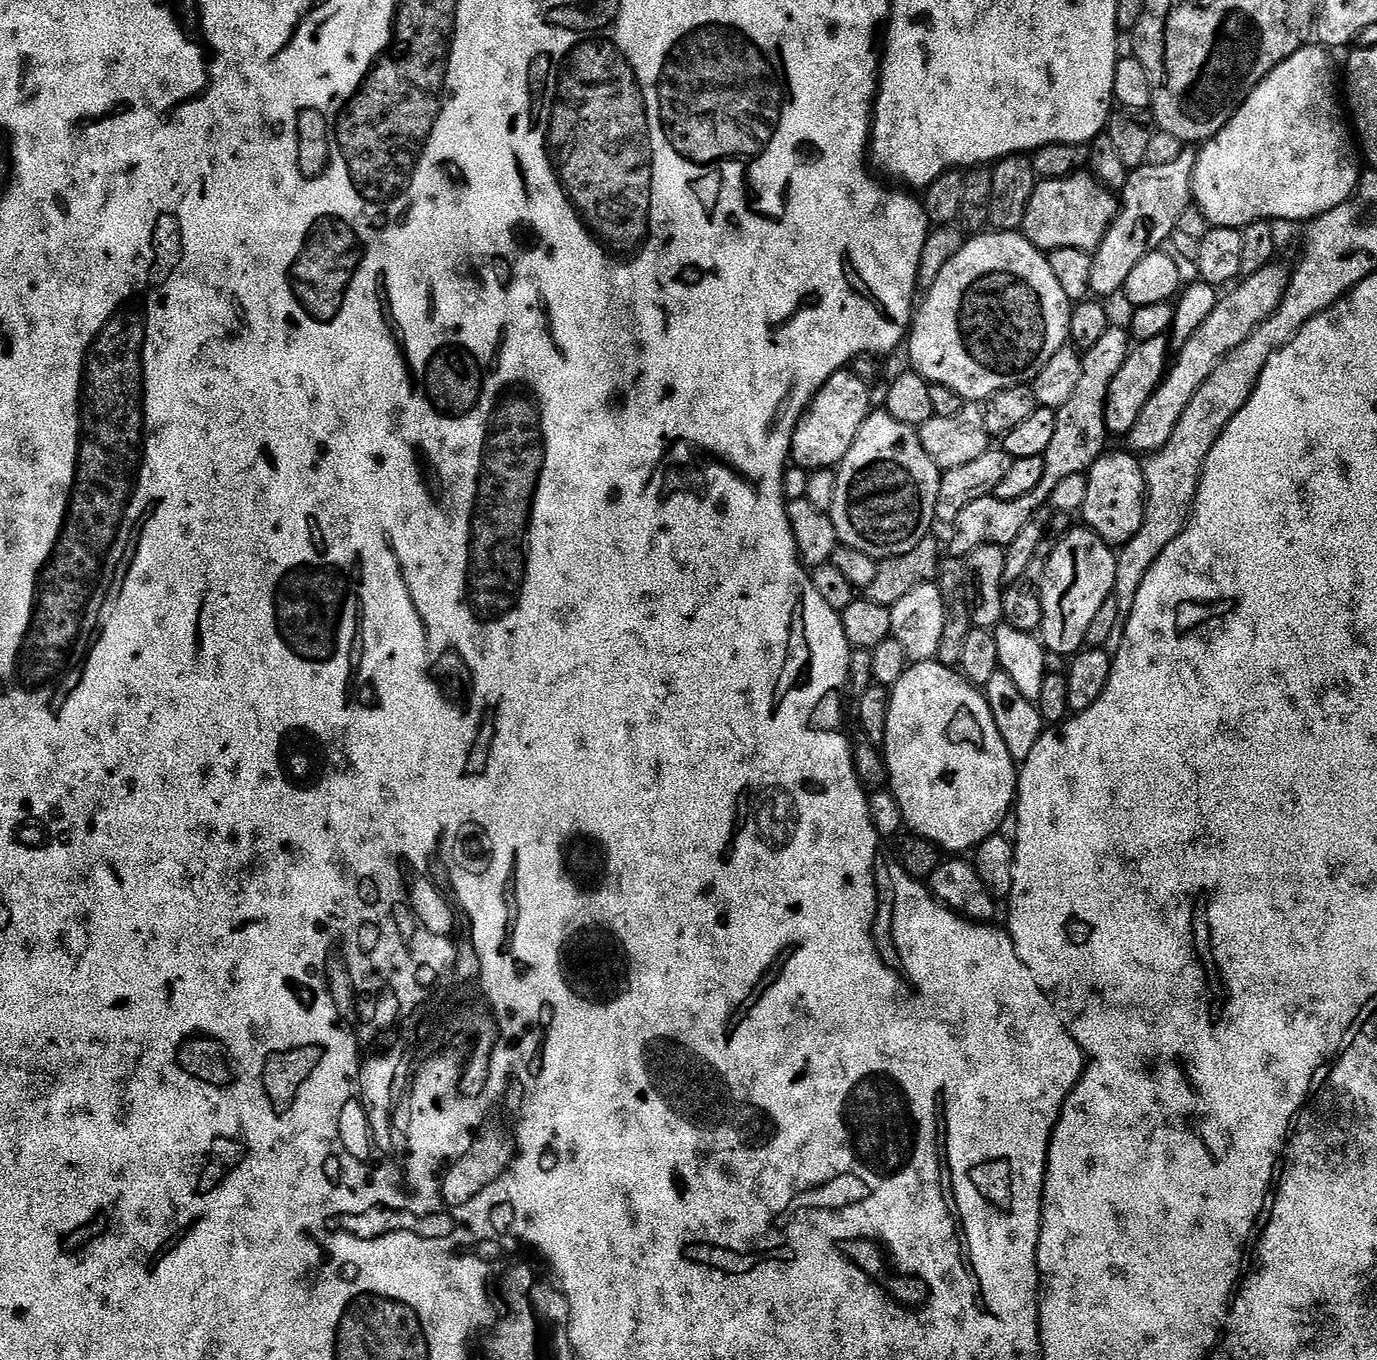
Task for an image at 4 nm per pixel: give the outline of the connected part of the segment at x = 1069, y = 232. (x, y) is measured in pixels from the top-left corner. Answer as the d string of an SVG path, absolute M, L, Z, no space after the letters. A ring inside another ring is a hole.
M1092 174L1040 180L1025 208L1022 235L1045 253L1059 248L1077 248L1091 253L1112 224L1117 207L1117 197Z

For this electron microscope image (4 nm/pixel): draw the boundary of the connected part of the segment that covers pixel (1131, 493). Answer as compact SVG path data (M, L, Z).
M1127 451L1111 452L1099 456L1086 473L1088 485L1082 517L1083 523L1110 546L1123 546L1138 534L1144 521L1146 485L1141 461L1135 455Z

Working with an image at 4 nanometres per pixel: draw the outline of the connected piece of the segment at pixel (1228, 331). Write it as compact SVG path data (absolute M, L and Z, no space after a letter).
M1273 262L1255 272L1253 276L1243 277L1231 289L1233 292L1229 296L1221 295L1217 299L1214 310L1210 310L1210 318L1206 318L1206 322L1202 322L1202 326L1198 326L1198 330L1194 330L1194 334L1190 334L1190 338L1185 344L1179 345L1177 352L1180 353L1177 356L1175 353L1160 385L1154 390L1154 394L1146 402L1146 406L1138 414L1138 418L1132 423L1126 443L1129 444L1127 447L1133 453L1151 454L1162 450L1162 446L1166 446L1166 442L1170 440L1170 434L1174 434L1174 426L1178 426L1186 406L1190 406L1194 394L1198 394L1198 390L1204 385L1206 378L1213 372L1221 359L1238 346L1242 346L1242 342L1246 342L1248 335L1259 324L1266 322L1266 318L1270 318L1270 314L1274 314L1274 310L1282 302L1289 279L1289 269L1284 269L1280 262Z

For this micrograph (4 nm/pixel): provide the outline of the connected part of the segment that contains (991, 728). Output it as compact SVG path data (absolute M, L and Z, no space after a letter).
M935 659L922 660L905 667L904 672L898 678L896 684L891 685L888 697L888 712L885 715L885 730L882 747L884 747L884 764L888 767L888 784L892 787L892 796L900 807L900 816L908 823L907 831L915 834L921 840L927 840L929 844L948 854L964 854L964 851L975 849L976 845L995 837L1004 815L1011 813L1016 799L1018 787L1018 764L1009 755L1003 739L992 717L992 710L985 698L985 693L979 687L973 686L964 679L959 671L947 668L944 664L936 664Z

